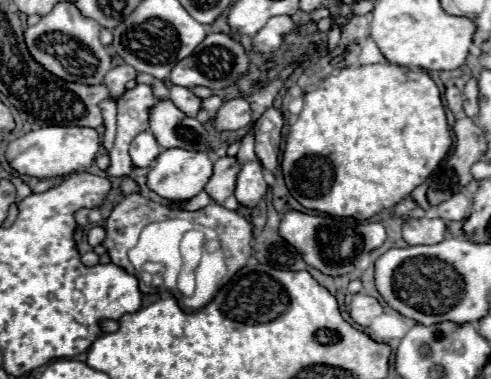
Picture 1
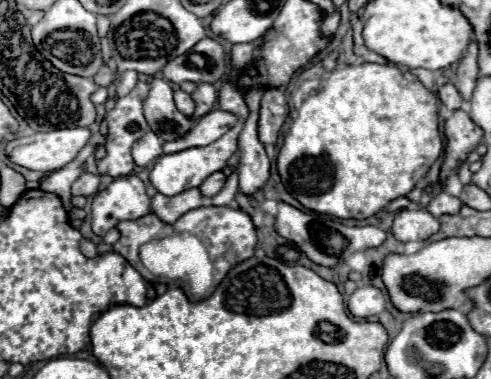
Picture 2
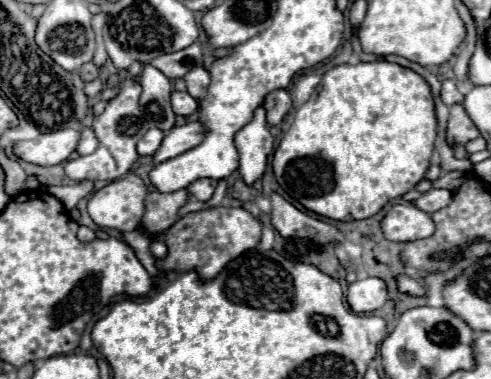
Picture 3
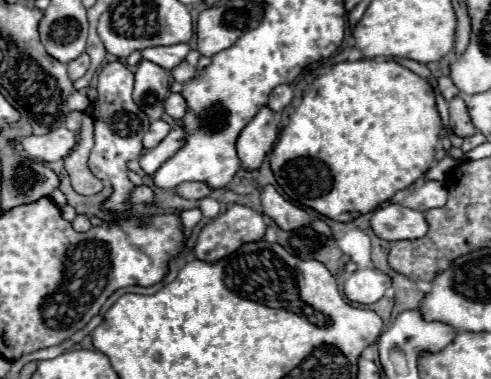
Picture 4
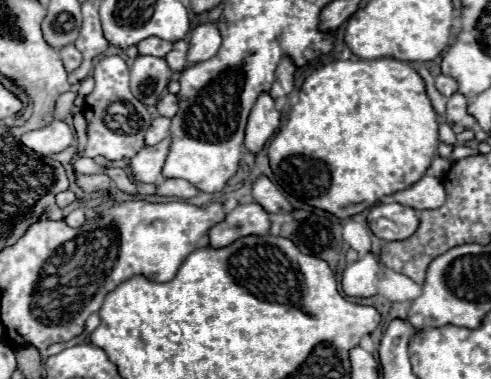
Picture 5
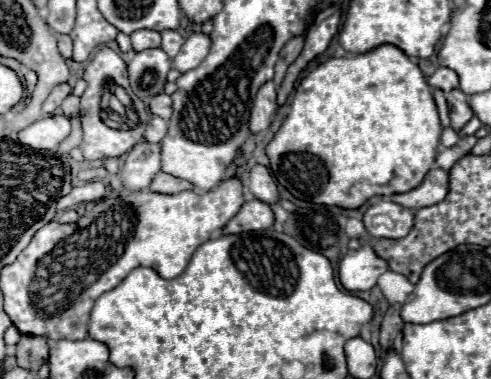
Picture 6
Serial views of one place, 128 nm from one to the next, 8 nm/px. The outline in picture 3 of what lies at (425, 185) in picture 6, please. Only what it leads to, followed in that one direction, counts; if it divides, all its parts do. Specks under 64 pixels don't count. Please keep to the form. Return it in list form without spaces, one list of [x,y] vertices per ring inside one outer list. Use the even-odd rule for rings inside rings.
[[[432,188],[432,190],[428,190],[426,194],[422,194],[422,196],[414,202],[414,206],[420,208],[420,210],[424,210],[424,212],[428,212],[428,214],[434,214],[434,212],[446,208],[450,202],[452,202],[452,192],[450,192],[450,190]]]

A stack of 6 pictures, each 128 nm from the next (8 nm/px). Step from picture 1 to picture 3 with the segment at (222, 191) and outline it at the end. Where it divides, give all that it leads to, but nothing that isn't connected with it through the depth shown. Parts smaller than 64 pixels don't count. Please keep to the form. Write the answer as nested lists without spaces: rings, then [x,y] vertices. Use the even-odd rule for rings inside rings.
[[[202,178],[202,180],[196,180],[194,184],[188,186],[188,192],[198,198],[198,200],[210,200],[212,194],[214,194],[214,188],[216,188],[216,180],[212,178]]]

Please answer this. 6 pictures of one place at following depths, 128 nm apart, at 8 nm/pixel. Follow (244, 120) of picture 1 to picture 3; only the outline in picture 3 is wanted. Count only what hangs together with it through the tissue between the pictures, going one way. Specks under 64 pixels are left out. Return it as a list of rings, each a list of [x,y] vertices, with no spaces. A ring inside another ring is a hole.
[[[188,122],[184,126],[174,126],[162,140],[158,152],[154,154],[154,164],[160,164],[164,160],[170,160],[194,146],[198,146],[204,140],[204,124],[202,122]]]

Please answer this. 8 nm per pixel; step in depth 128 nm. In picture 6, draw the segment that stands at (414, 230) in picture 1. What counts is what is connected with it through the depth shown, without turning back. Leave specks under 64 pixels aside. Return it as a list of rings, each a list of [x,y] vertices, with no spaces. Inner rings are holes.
[[[396,202],[374,204],[364,214],[364,226],[374,238],[404,238],[412,224],[414,212]]]

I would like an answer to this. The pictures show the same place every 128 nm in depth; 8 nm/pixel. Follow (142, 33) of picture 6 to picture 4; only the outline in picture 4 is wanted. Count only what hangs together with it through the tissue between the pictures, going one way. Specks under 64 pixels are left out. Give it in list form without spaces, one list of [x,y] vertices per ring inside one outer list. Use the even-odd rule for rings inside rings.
[[[176,44],[176,46],[156,46],[156,48],[146,48],[142,52],[144,60],[150,60],[158,66],[162,66],[164,70],[172,70],[178,64],[182,64],[190,52],[190,44]]]

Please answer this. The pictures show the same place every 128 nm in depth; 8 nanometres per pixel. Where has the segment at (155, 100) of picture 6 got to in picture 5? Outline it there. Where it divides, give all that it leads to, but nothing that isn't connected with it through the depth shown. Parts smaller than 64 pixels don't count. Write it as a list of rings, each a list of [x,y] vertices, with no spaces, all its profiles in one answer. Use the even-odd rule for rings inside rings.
[[[170,92],[164,94],[164,96],[158,100],[156,108],[158,108],[158,112],[160,112],[162,116],[166,116],[166,118],[176,116],[176,112],[178,112],[178,96],[174,96],[174,94],[170,94]]]

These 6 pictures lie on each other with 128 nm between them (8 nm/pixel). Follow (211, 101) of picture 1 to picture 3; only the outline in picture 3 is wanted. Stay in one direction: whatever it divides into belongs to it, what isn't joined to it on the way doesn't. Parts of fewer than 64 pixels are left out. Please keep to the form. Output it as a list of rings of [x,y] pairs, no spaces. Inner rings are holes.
[[[196,66],[184,76],[184,80],[186,80],[186,86],[188,86],[188,94],[196,100],[202,100],[204,92],[208,90],[208,84],[210,84],[208,72],[202,66]]]

